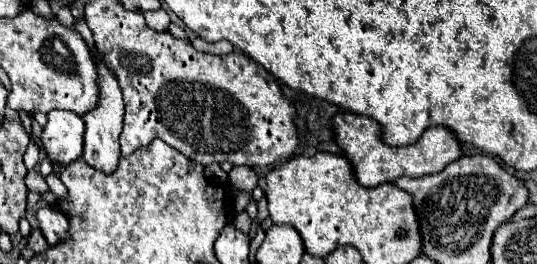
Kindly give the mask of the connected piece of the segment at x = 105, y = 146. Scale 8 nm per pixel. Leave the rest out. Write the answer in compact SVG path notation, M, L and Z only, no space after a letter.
M94 54L98 68L100 68L100 104L96 110L88 112L88 116L84 116L84 124L86 124L86 134L84 134L84 162L90 164L96 170L102 170L104 174L112 174L118 168L118 160L120 160L120 144L118 144L118 136L122 132L122 120L124 120L124 104L122 104L122 92L120 86L116 84L116 78L110 74L110 70L104 66L104 62L100 60L98 54Z

